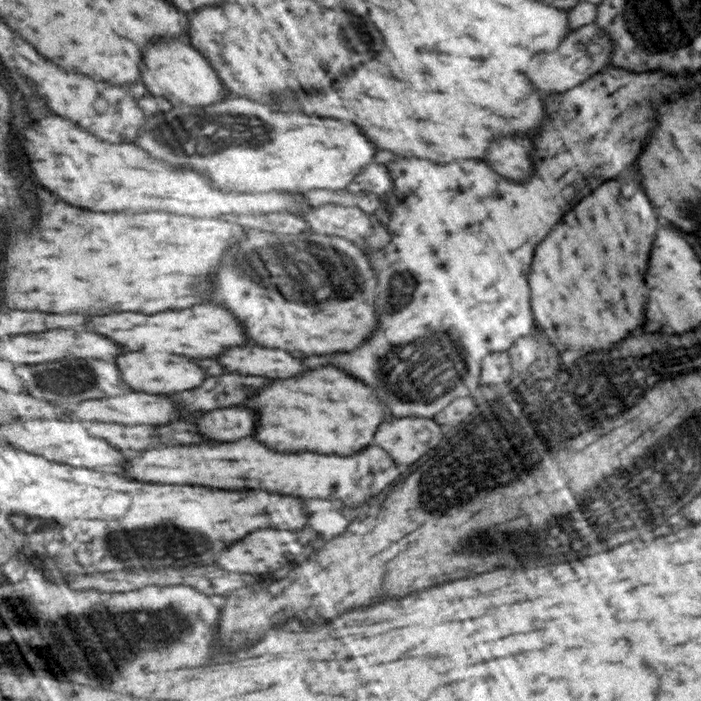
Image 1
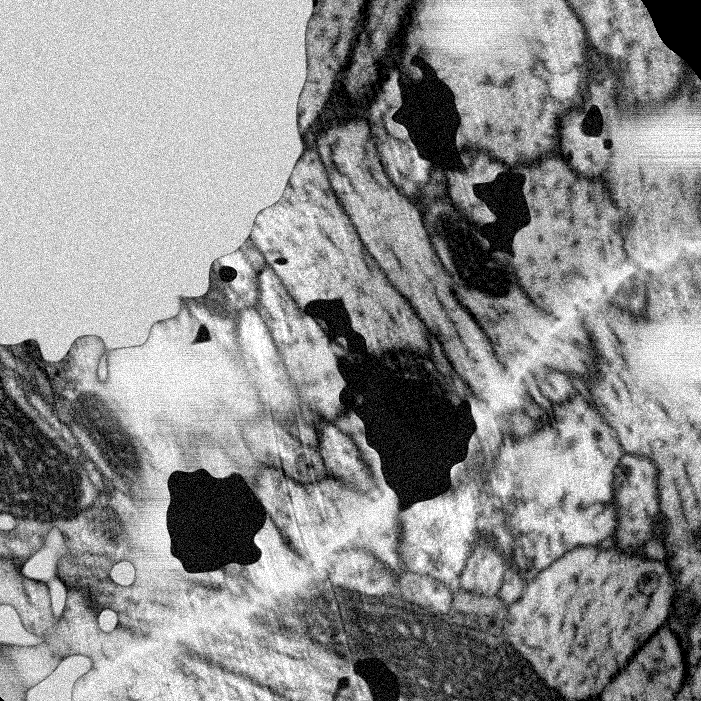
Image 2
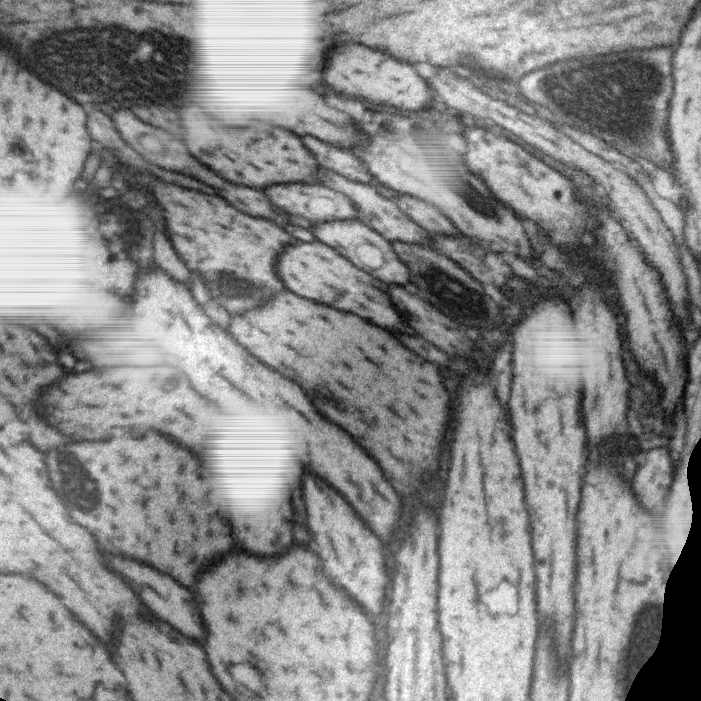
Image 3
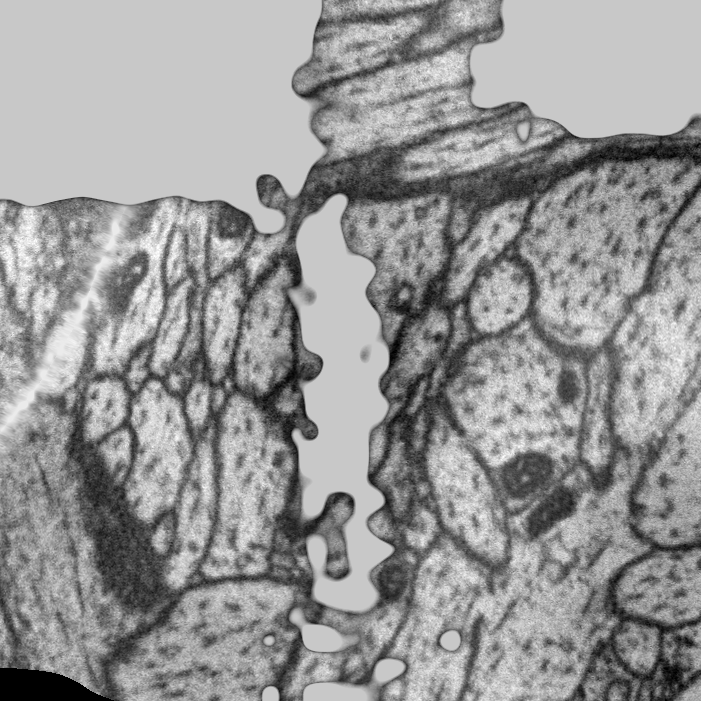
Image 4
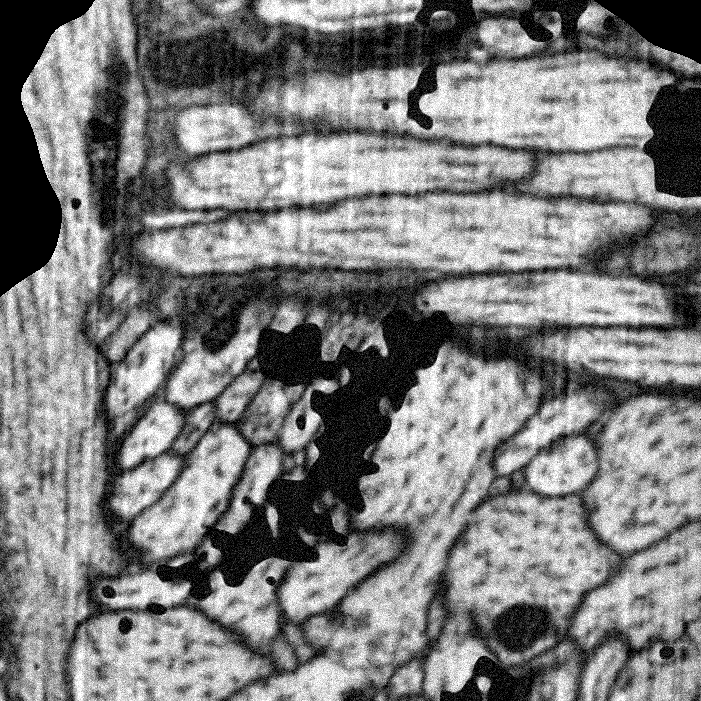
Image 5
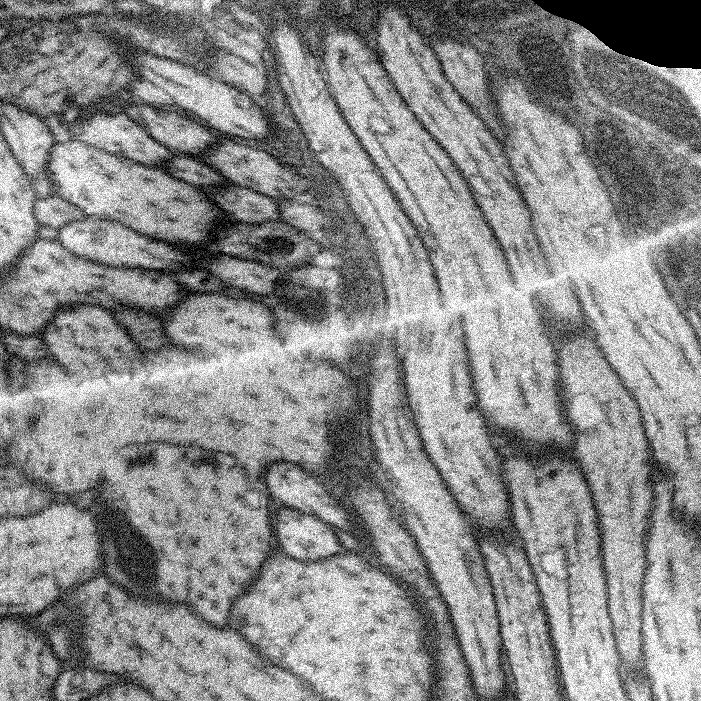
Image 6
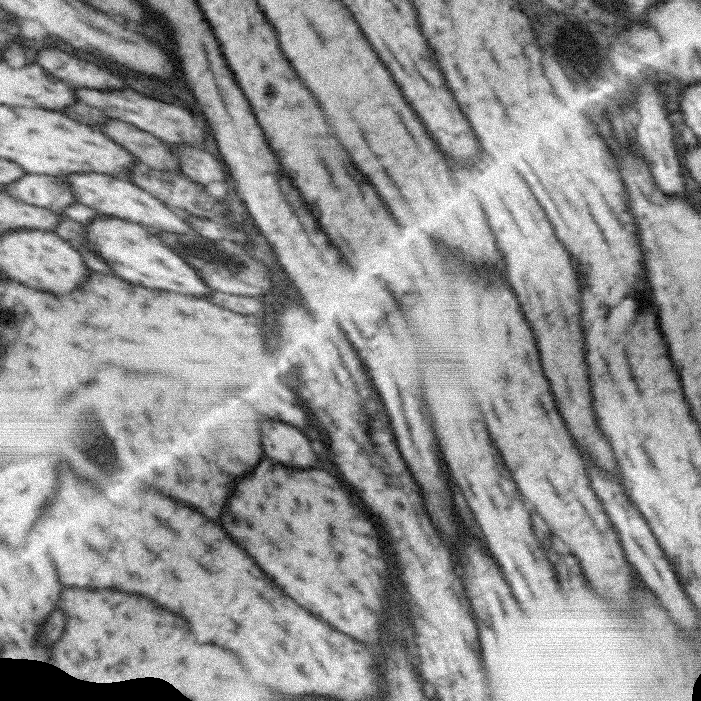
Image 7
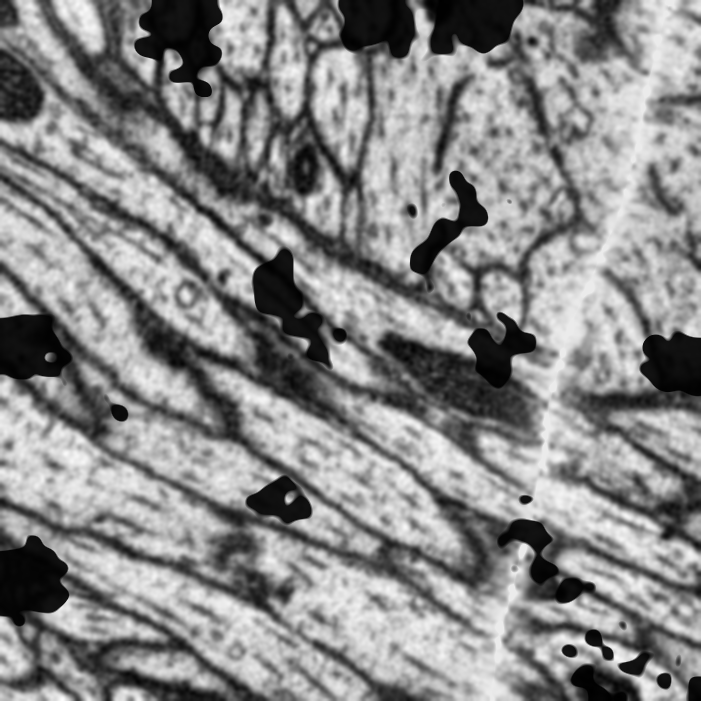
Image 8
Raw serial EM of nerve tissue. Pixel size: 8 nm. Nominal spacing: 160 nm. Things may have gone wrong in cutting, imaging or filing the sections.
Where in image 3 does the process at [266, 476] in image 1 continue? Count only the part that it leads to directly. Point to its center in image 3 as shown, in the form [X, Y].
[295, 109]

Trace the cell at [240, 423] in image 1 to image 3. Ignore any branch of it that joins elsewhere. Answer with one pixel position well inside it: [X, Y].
[319, 204]

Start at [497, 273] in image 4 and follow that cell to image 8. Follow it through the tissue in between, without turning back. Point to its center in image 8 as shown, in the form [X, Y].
[503, 297]

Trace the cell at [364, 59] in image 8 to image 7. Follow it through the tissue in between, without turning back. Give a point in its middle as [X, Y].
[131, 252]

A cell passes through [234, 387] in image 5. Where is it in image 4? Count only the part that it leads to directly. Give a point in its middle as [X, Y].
[173, 327]

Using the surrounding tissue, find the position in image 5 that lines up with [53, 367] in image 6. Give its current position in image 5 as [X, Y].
[302, 639]

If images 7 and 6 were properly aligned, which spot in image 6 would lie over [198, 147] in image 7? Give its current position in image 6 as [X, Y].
[260, 190]

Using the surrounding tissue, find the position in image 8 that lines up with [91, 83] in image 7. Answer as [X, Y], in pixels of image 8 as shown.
[166, 91]

